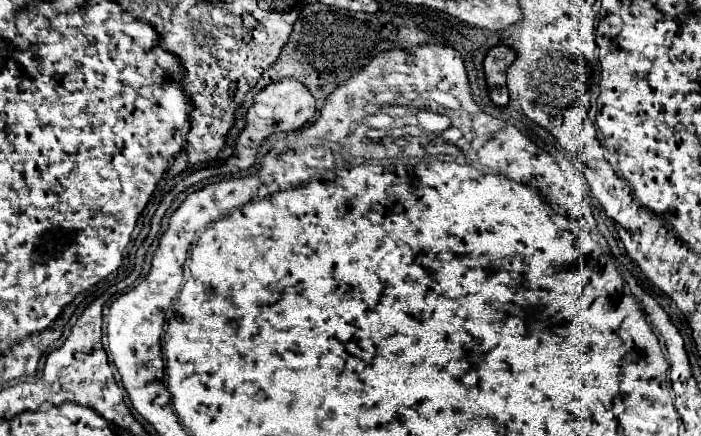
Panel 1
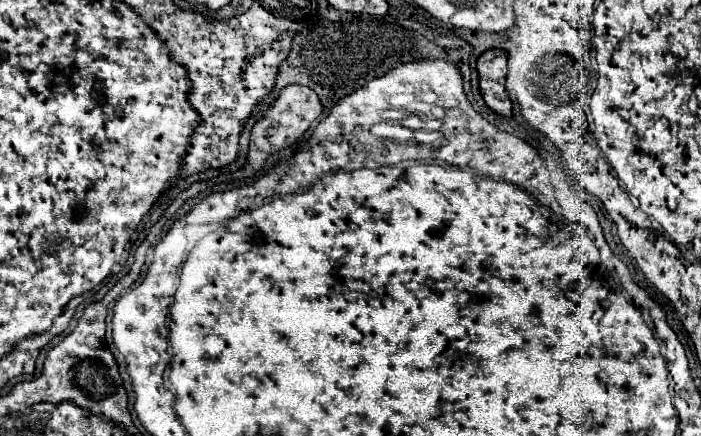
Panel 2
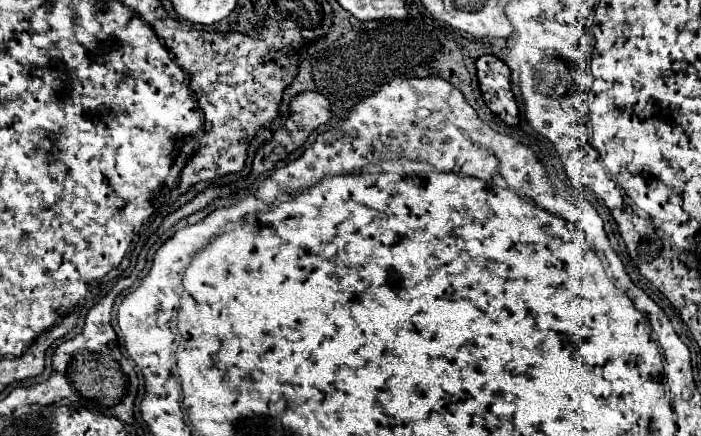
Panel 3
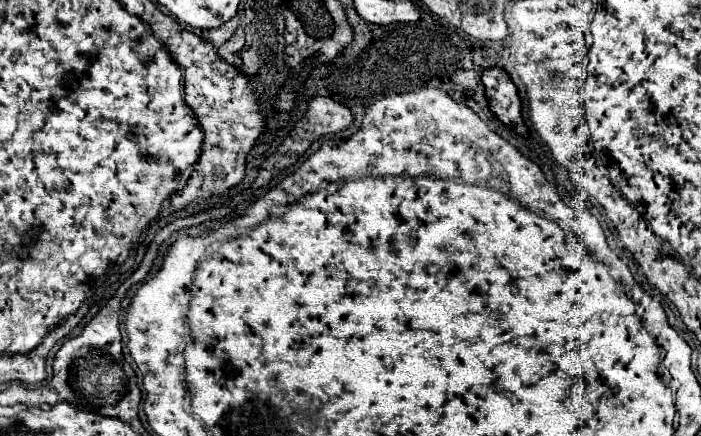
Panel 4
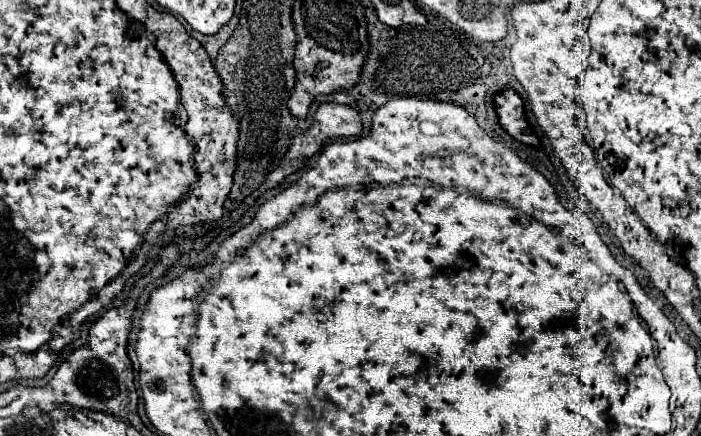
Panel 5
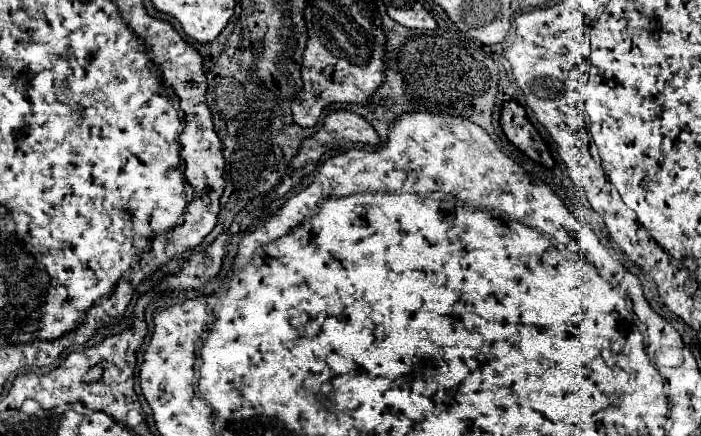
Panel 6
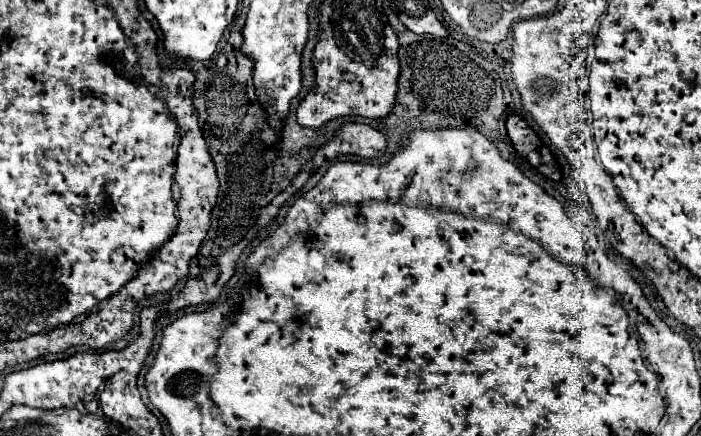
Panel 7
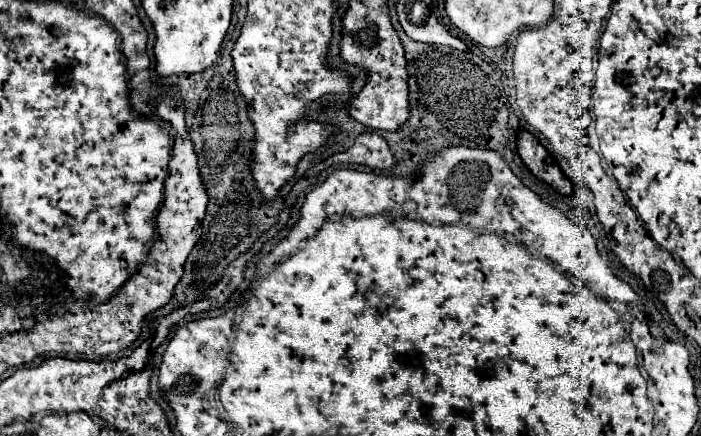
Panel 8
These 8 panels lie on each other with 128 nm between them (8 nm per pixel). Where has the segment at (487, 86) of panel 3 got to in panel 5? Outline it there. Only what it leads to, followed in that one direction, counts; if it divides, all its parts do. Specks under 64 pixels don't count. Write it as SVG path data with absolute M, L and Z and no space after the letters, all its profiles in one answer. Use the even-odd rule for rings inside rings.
M504 88L504 90L496 92L494 104L496 104L496 114L498 114L498 120L500 120L502 128L512 138L516 138L516 140L520 140L524 144L532 144L532 146L538 144L538 138L528 134L528 122L526 122L526 116L524 116L524 104L522 104L522 98L514 90Z

